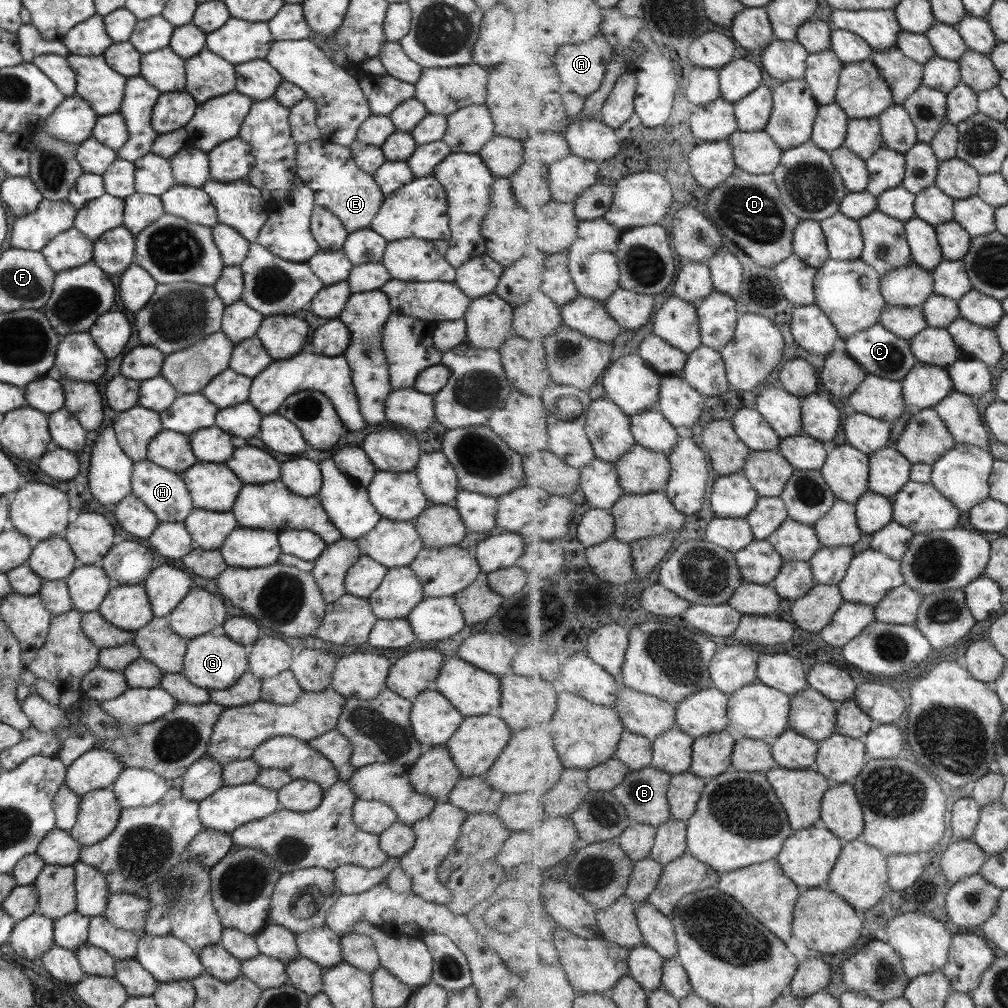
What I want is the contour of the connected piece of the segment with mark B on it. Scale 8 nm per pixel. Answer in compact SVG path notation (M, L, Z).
M649 766L630 771L612 793L628 810L631 822L658 828L672 820L668 801L668 784L671 781L671 773Z

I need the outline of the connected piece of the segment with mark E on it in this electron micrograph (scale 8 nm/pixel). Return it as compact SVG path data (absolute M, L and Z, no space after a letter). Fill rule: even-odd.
M320 139L304 142L296 147L294 172L303 183L303 187L308 187L313 192L314 205L323 207L336 216L347 234L369 228L384 197L372 176L355 166L349 148L330 142L321 142Z

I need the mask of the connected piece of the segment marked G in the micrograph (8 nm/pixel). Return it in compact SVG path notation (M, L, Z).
M209 633L188 639L180 672L193 686L209 690L225 690L248 670L248 648L245 648L227 636L213 636Z

